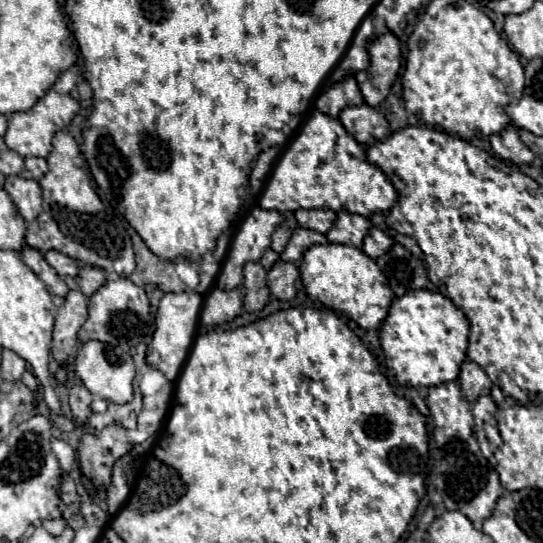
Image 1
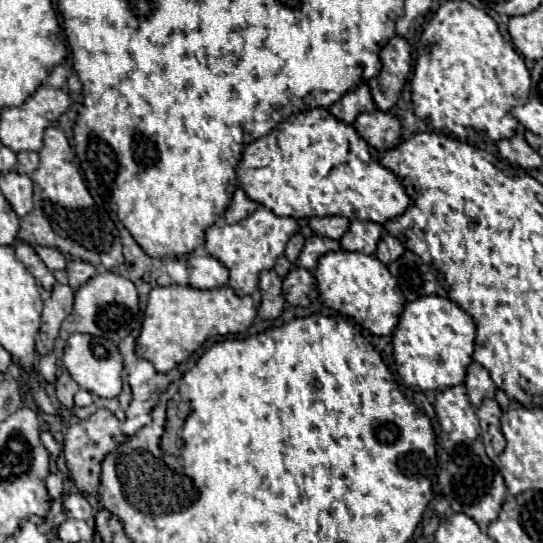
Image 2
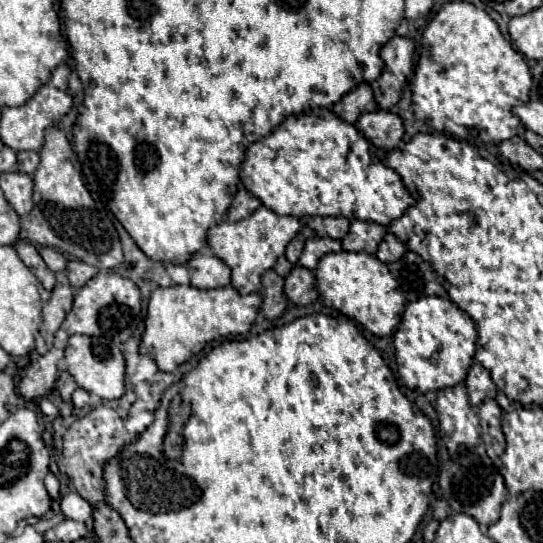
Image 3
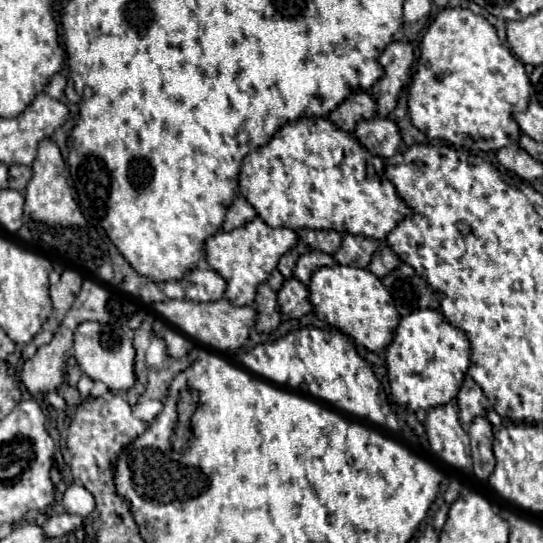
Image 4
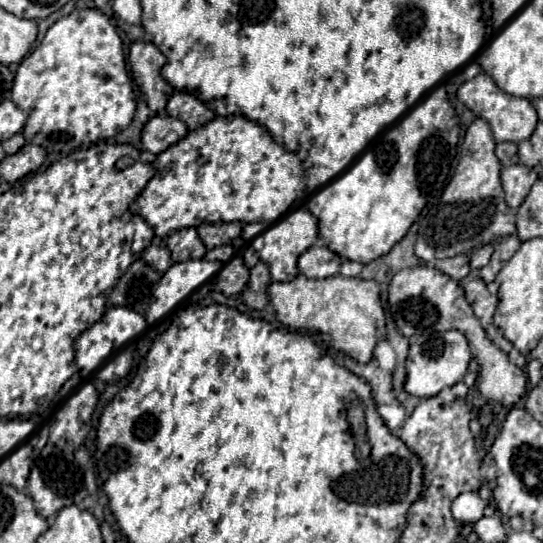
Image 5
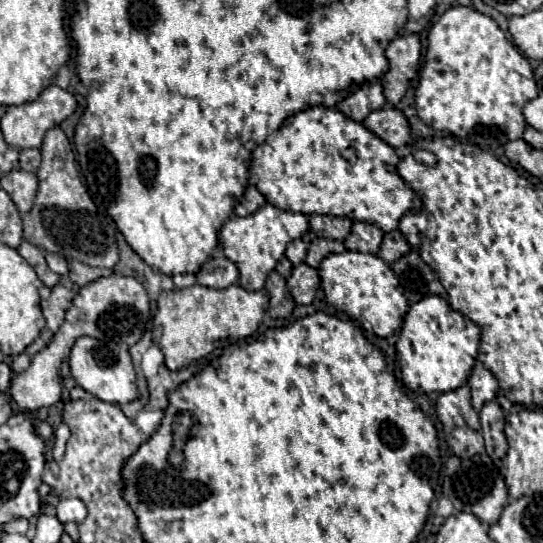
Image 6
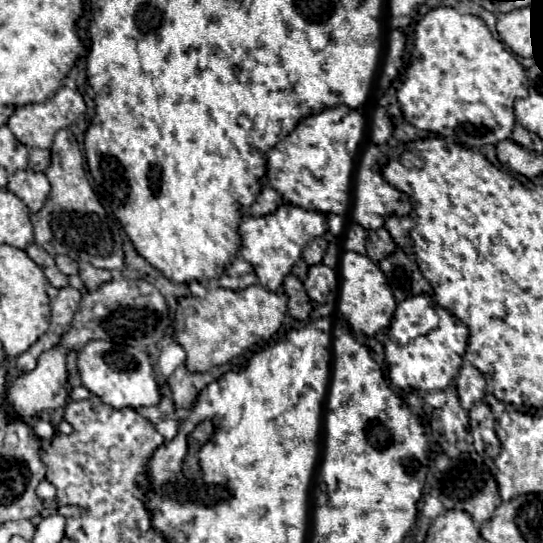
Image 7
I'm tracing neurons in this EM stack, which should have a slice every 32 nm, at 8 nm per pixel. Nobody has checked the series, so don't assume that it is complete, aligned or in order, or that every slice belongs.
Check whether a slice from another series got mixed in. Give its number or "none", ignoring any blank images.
none

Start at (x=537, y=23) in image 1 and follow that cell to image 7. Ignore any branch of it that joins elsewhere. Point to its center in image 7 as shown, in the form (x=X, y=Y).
(x=524, y=31)

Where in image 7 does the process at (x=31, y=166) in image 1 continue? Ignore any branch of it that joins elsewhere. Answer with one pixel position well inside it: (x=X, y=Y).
(x=40, y=159)

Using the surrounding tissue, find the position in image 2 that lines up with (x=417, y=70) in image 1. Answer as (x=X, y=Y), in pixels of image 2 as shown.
(x=424, y=74)

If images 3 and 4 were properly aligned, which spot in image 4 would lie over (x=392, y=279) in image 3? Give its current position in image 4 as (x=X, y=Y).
(x=384, y=292)

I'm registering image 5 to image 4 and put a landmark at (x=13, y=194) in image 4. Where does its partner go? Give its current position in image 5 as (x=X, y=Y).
(x=513, y=170)

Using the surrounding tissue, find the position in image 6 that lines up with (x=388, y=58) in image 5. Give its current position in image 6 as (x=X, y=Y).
(x=164, y=47)

